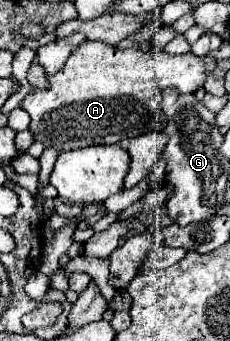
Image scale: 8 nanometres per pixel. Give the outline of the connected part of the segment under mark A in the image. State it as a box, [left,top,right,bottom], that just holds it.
[20,42,206,150]

